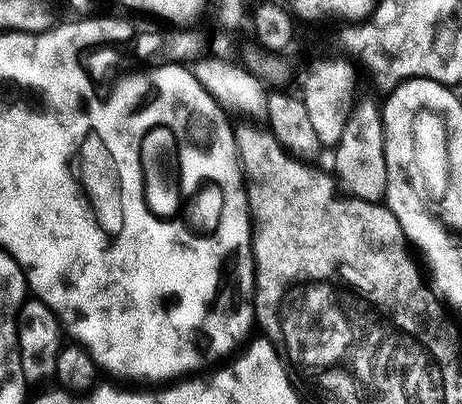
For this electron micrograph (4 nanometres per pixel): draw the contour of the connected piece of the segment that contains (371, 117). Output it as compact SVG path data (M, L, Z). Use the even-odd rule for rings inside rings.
M362 99L353 106L333 154L334 181L343 196L368 200L371 203L379 202L383 198L386 183L384 121L378 103Z

